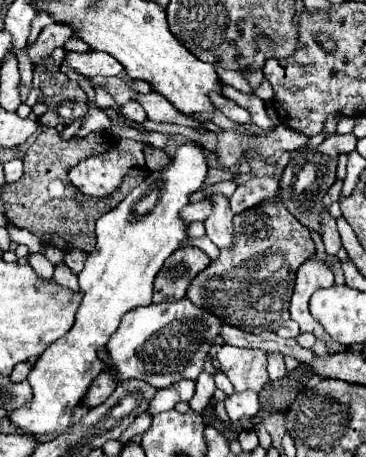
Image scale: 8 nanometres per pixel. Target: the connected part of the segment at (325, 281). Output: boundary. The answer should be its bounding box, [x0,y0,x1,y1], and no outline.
[290,257,345,354]

